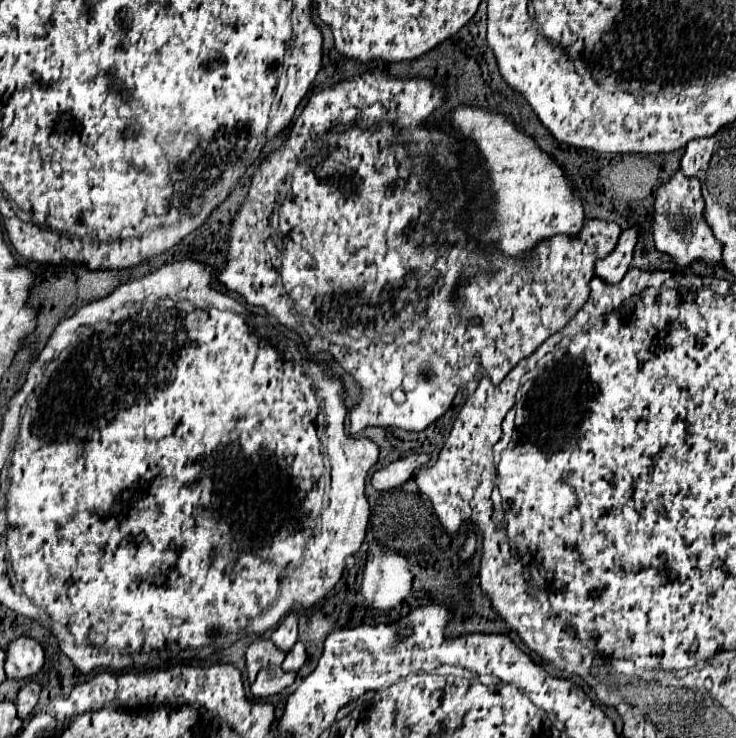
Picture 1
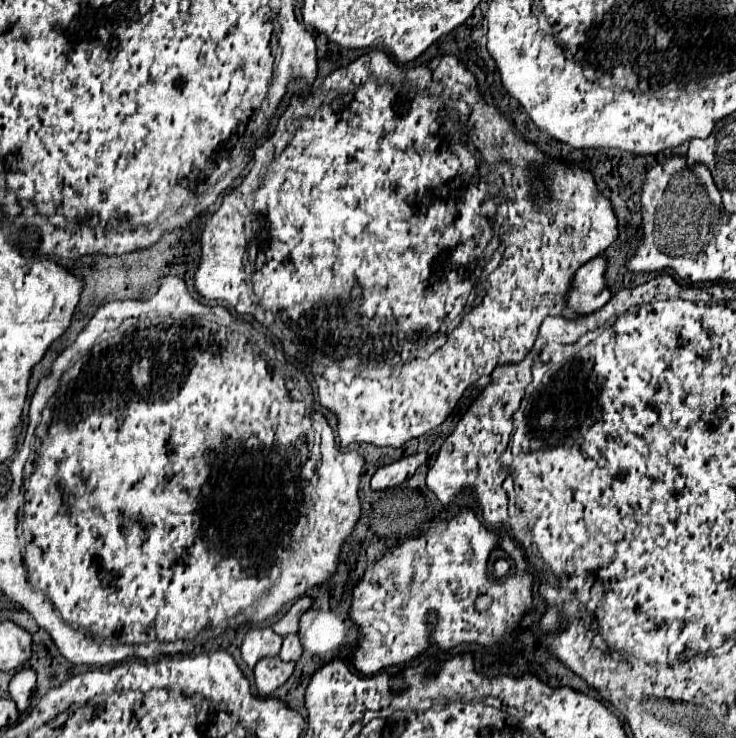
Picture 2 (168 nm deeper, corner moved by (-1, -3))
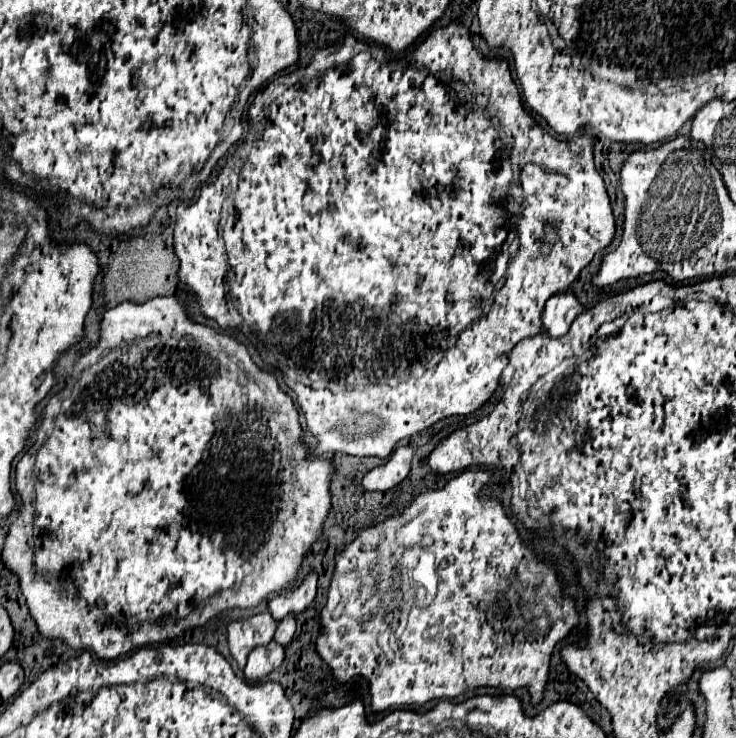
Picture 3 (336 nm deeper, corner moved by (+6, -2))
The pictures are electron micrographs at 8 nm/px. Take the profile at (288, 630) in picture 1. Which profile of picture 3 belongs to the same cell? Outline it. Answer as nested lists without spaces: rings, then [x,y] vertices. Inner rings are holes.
[[[310,573],[300,587],[276,595],[268,603],[268,609],[276,621],[282,621],[288,613],[294,613],[294,615],[302,613],[314,601],[314,597],[316,597],[316,575]]]

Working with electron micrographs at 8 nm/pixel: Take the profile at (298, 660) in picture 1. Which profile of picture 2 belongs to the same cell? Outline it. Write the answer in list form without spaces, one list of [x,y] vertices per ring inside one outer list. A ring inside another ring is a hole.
[[[297,634],[287,636],[287,638],[283,640],[283,648],[281,648],[279,656],[281,656],[283,660],[299,660],[301,654],[303,654],[303,648],[301,648],[301,642],[299,642]]]

